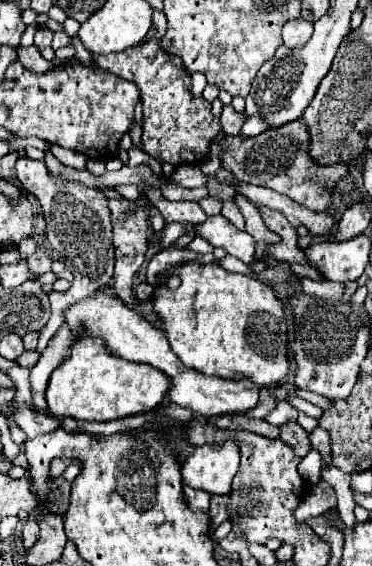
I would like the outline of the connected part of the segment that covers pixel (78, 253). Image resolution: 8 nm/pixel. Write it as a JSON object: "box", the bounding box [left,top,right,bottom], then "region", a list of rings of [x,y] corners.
{"box":[17,157,113,353],"region":[[[19,157],[17,159],[17,179],[21,187],[35,195],[43,207],[45,223],[47,223],[47,239],[55,253],[65,259],[65,269],[73,273],[71,287],[63,293],[49,291],[51,301],[51,319],[49,325],[41,331],[37,351],[41,353],[51,337],[57,333],[57,329],[65,321],[65,311],[75,305],[79,299],[85,299],[89,295],[95,295],[101,287],[109,285],[113,281],[113,241],[111,241],[111,219],[107,211],[107,197],[99,189],[83,187],[77,181],[53,177],[47,171],[45,161],[35,161],[31,157]]]}

